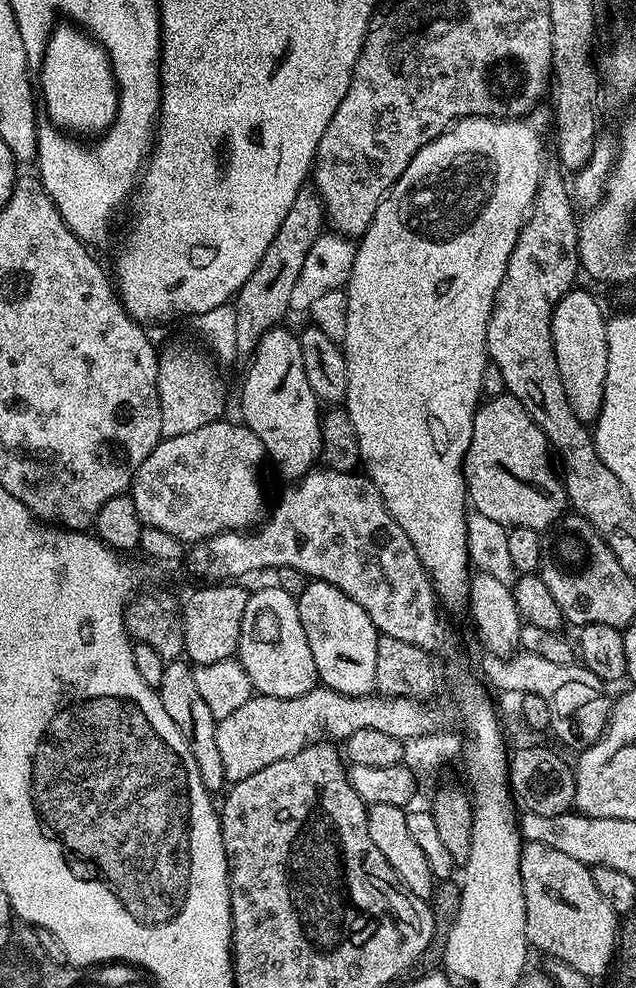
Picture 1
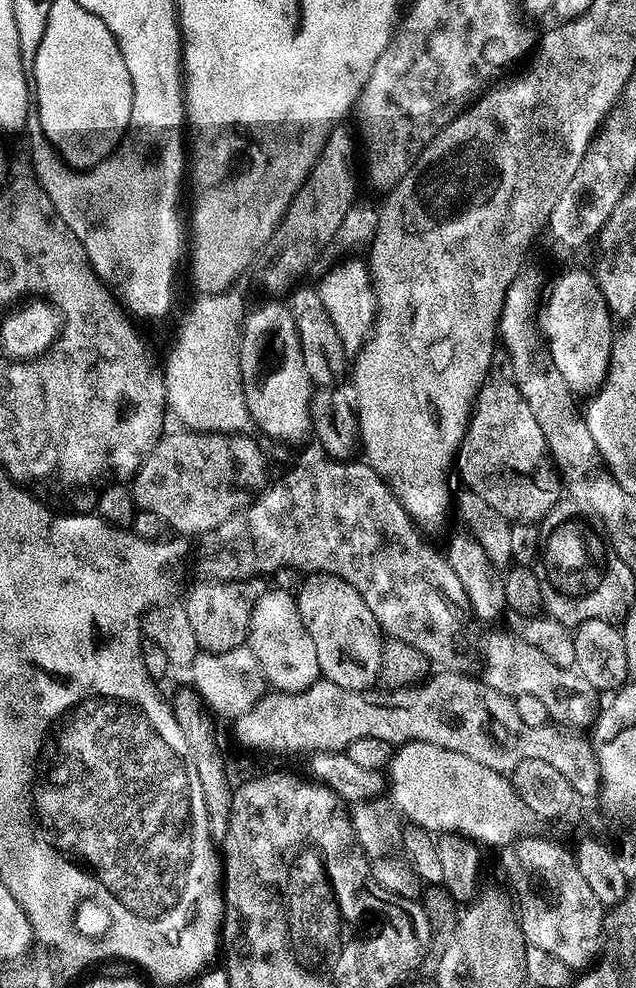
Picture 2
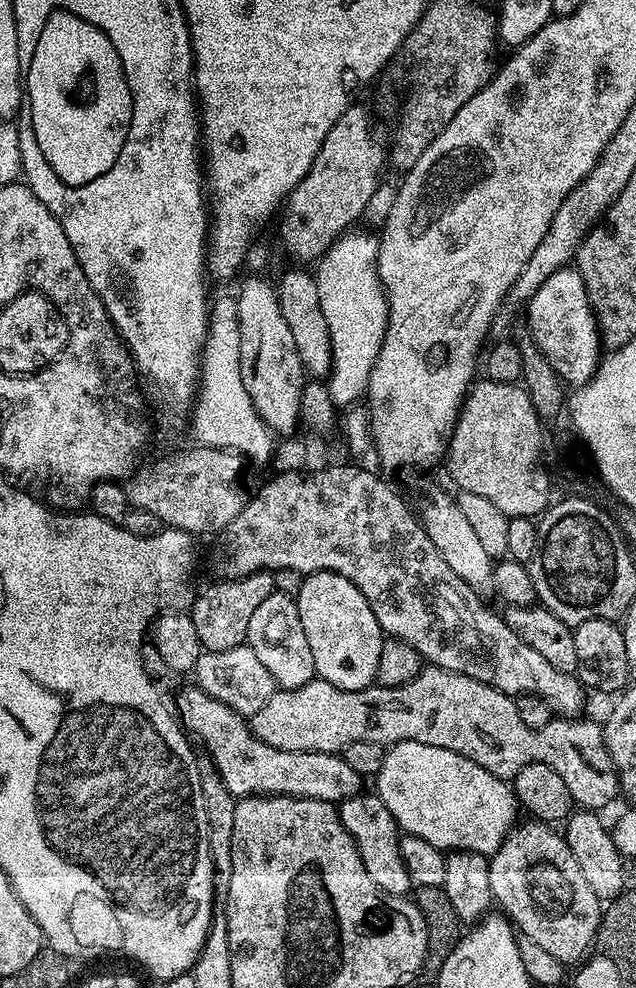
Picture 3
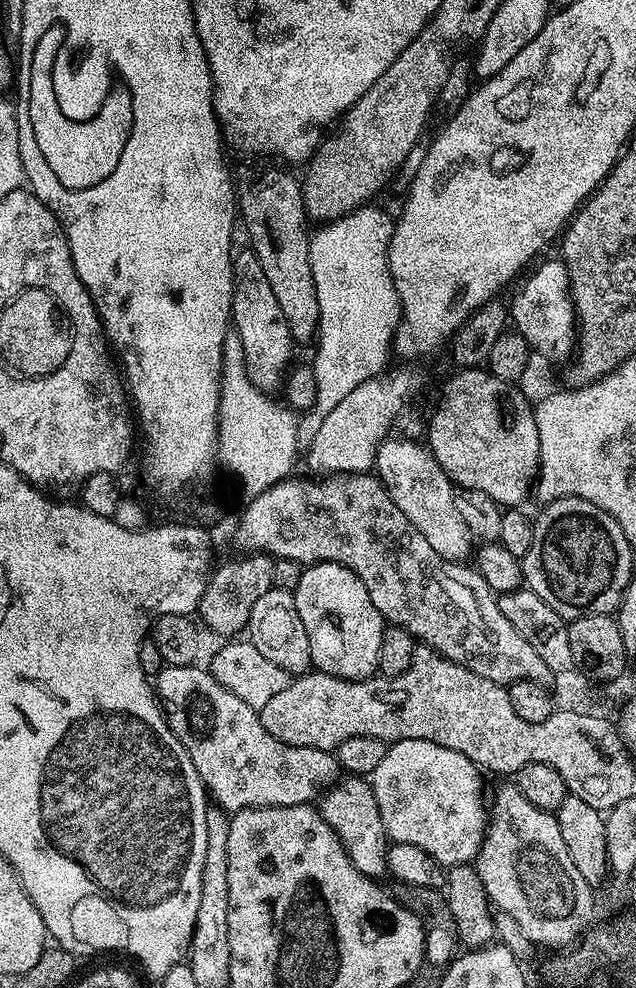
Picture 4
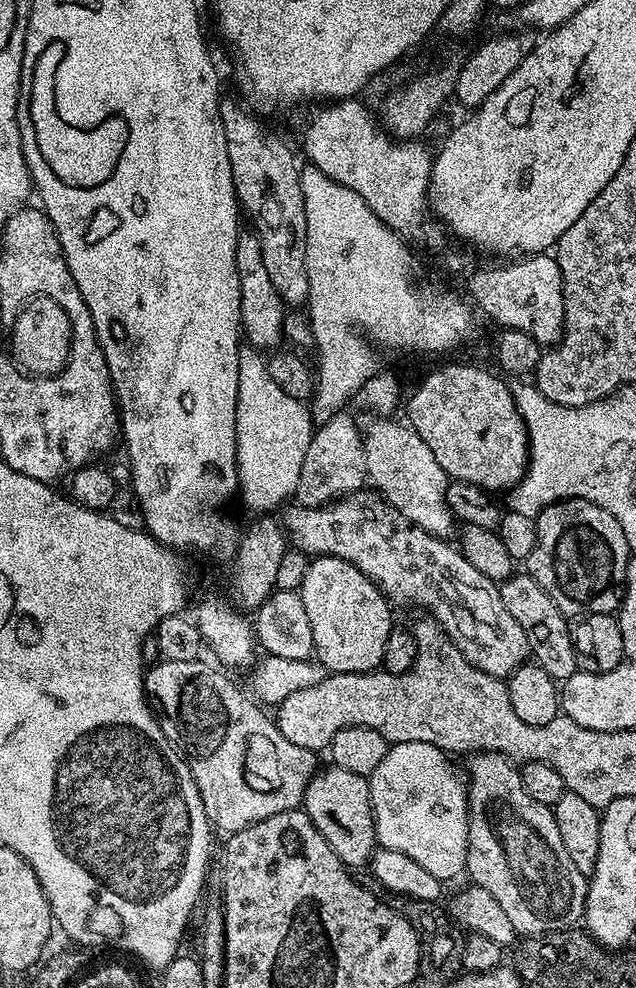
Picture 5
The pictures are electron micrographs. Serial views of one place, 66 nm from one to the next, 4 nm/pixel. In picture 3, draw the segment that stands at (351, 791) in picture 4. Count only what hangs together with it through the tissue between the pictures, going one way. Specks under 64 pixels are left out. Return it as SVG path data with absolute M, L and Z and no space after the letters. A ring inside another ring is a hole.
M357 794L339 801L338 811L342 826L346 826L346 830L354 838L358 854L366 866L366 874L370 874L370 878L374 878L374 882L382 890L395 896L407 897L413 891L414 885L400 854L402 832L380 796L364 795Z

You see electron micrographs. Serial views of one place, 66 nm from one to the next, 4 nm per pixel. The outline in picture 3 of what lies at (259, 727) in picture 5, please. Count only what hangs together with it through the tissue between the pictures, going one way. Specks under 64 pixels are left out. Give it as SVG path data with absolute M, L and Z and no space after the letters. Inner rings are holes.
M199 686L184 688L180 692L180 712L179 719L185 729L192 728L191 735L204 740L204 748L210 757L216 773L222 778L226 790L237 798L241 796L251 796L253 794L264 794L269 790L283 790L288 794L298 796L310 796L316 800L330 800L339 802L346 800L350 796L357 795L361 791L360 783L362 777L350 762L346 762L343 755L334 752L291 752L290 750L278 750L266 742L262 742L252 735L249 721L240 716L230 706L218 702L212 696L208 696Z

